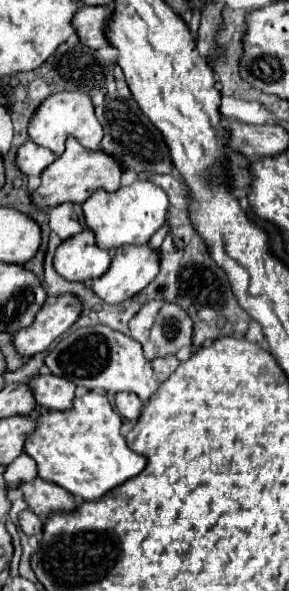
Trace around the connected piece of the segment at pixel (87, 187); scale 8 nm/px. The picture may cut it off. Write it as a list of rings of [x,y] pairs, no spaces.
[[[68,139],[66,151],[40,175],[42,183],[36,191],[30,193],[30,203],[38,209],[50,209],[62,203],[84,203],[96,189],[120,189],[120,177],[122,169],[116,159],[110,159],[110,155],[104,155],[100,149],[86,151],[76,139]]]

